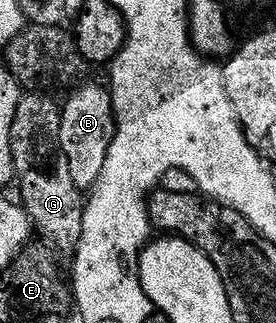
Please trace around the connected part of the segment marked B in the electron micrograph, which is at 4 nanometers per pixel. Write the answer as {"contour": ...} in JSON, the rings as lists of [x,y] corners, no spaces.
{"contour":[[[82,82],[72,89],[65,104],[60,105],[59,146],[67,158],[67,170],[71,170],[71,182],[82,190],[93,187],[99,170],[103,170],[103,158],[107,158],[107,146],[113,137],[113,103],[109,97],[110,89],[101,84]]]}

